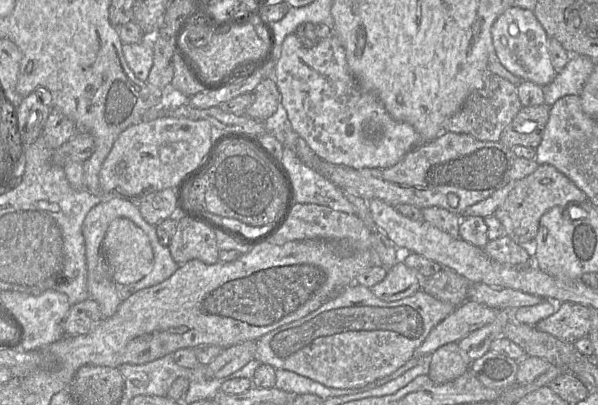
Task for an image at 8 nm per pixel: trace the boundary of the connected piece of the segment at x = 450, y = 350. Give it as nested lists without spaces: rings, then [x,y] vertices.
[[[456,342],[438,348],[428,358],[428,376],[439,384],[458,378],[470,368],[467,355],[460,350]]]

